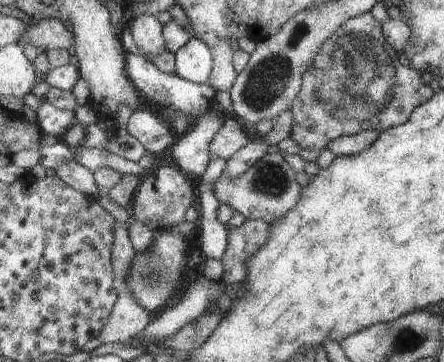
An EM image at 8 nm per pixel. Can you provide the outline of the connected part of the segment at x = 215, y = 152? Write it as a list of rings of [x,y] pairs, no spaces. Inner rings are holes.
[[[227,115],[224,126],[216,132],[210,143],[210,157],[224,158],[227,161],[246,146],[249,140],[241,120],[236,116]]]

